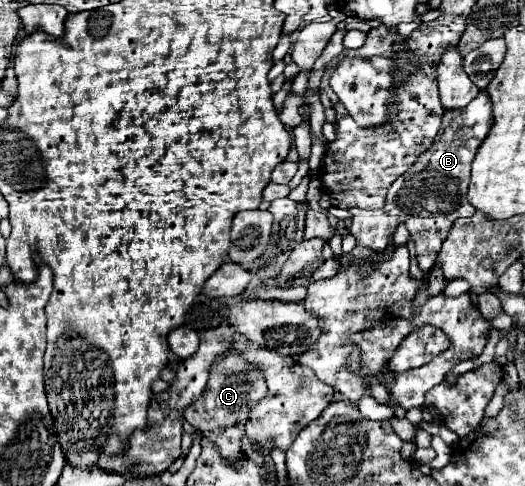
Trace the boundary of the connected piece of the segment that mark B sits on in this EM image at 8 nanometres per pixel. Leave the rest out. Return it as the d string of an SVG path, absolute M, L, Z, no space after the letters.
M480 93L468 107L454 109L444 113L444 125L434 145L416 159L414 167L402 173L386 195L386 205L382 209L350 209L352 225L350 233L356 237L356 245L362 247L388 247L394 237L394 231L400 223L404 223L410 231L410 237L416 243L416 259L422 271L430 271L440 251L442 241L446 239L452 223L458 217L474 215L474 207L466 199L468 183L470 183L470 163L490 131L492 121L492 103L486 93Z

